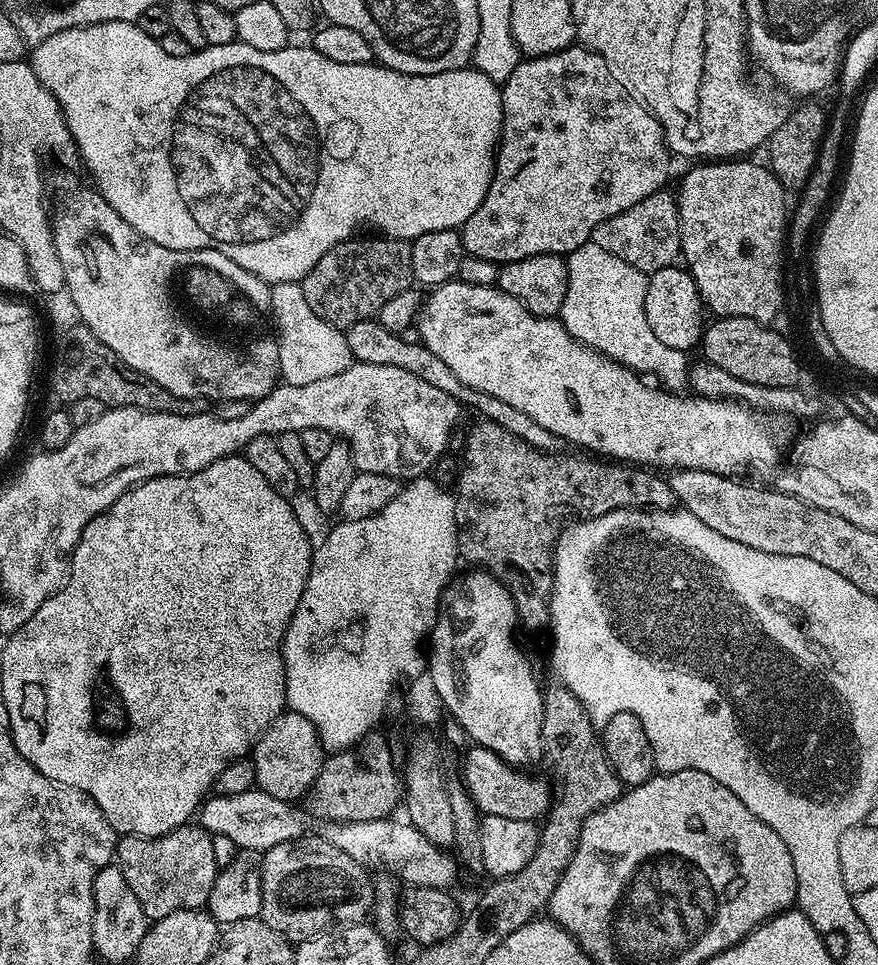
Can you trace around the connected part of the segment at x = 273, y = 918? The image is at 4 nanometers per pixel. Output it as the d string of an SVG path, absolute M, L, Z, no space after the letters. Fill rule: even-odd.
M308 834L299 840L282 842L269 848L262 856L262 906L259 919L289 942L309 940L337 926L365 923L374 903L374 884L371 879L368 881L364 873L367 872L365 865L354 862L350 854L342 854L338 846L316 836Z

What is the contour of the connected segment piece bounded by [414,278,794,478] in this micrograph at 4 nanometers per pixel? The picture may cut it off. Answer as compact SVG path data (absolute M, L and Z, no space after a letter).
M457 278L449 280L447 284L435 285L429 292L432 293L426 296L426 299L421 303L420 314L414 325L415 331L420 331L418 333L420 343L426 345L433 354L438 354L438 358L442 358L442 362L446 362L446 366L450 366L450 370L454 370L454 374L458 374L458 378L462 378L462 382L466 386L474 386L474 390L482 390L482 394L494 394L494 398L502 398L502 402L507 402L508 405L516 407L517 410L530 414L530 418L534 418L534 422L538 422L538 426L546 426L546 430L558 434L561 440L569 445L577 444L580 447L577 449L587 450L589 453L599 454L601 457L611 458L616 462L627 462L632 466L664 468L660 470L689 468L690 470L706 470L710 474L718 474L719 476L740 478L743 477L742 474L747 468L774 467L773 469L775 469L781 463L782 457L793 439L794 432L788 429L789 421L779 414L758 412L744 404L737 404L734 400L711 400L697 394L689 394L690 396L677 394L675 391L667 391L660 386L651 388L647 384L647 382L649 383L647 379L641 378L626 365L619 364L616 360L612 360L610 357L604 356L603 353L576 340L567 332L559 319L551 316L535 316L530 310L526 310L526 306L522 306L517 300L510 298L510 294L500 291L499 287L470 286L465 280Z

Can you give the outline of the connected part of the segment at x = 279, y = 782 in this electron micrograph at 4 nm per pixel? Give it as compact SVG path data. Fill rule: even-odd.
M291 710L281 712L271 724L250 753L250 759L256 775L256 788L270 794L270 798L300 802L307 797L312 784L318 778L326 759L326 749L320 742L320 735L302 714Z

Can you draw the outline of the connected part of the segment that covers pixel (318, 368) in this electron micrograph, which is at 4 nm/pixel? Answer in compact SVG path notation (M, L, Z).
M276 283L269 287L271 302L269 311L276 331L279 346L279 368L283 383L290 385L308 385L322 381L353 363L345 333L318 318L306 302L303 285L294 283Z

